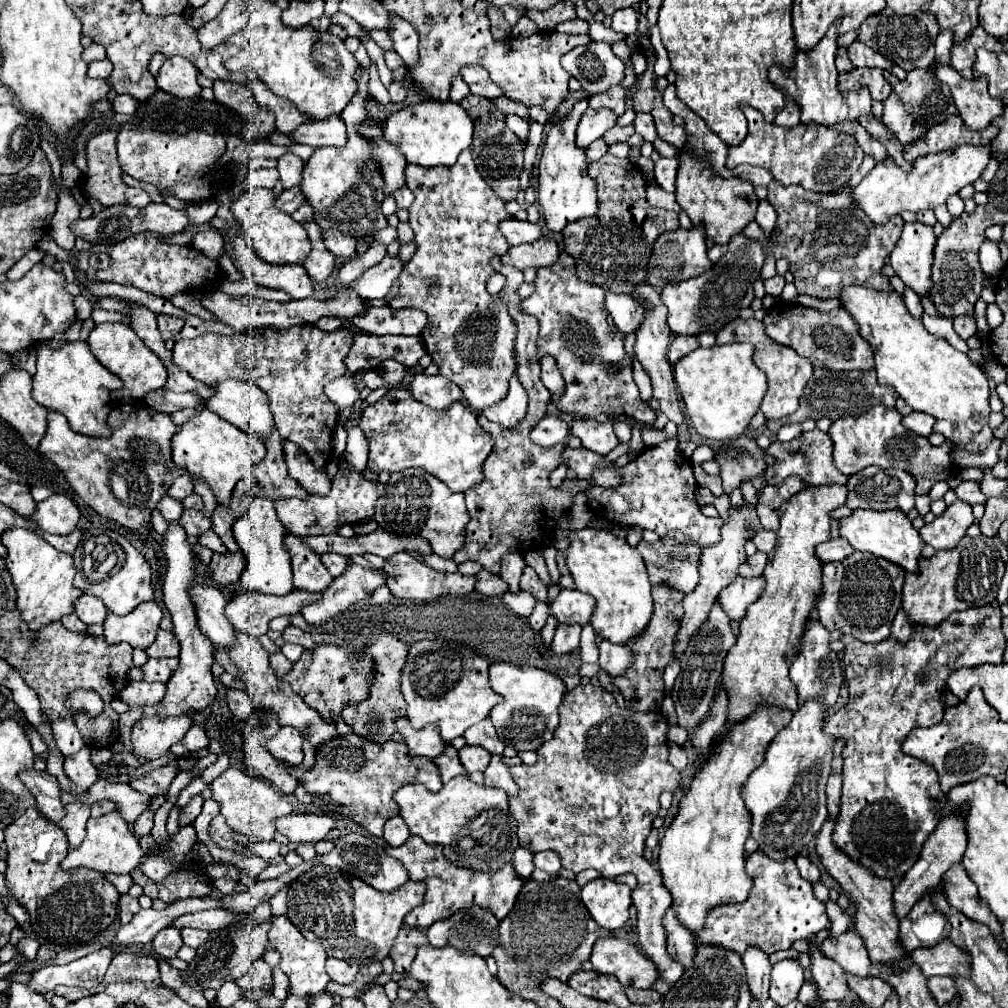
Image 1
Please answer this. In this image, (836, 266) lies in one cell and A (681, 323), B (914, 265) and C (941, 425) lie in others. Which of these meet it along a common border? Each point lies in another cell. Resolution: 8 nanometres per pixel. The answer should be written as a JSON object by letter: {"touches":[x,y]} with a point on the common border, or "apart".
{"A":{"touches":[755,240]},"B":{"touches":[897,241]},"C":{"touches":[865,286]}}

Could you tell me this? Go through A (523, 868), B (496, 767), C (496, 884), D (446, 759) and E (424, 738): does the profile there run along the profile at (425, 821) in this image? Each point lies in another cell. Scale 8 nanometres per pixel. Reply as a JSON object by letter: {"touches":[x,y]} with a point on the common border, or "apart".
{"A":{"touches":[513,853]},"B":{"touches":[499,788]},"C":{"touches":[453,863]},"D":{"touches":[455,777]},"E":"apart"}

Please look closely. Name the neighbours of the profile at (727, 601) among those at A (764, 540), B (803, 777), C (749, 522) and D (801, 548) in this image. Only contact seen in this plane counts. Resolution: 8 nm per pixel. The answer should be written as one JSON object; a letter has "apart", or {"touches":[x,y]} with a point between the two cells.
{"A":"apart","B":"apart","C":{"touches":[726,586]},"D":{"touches":[755,599]}}

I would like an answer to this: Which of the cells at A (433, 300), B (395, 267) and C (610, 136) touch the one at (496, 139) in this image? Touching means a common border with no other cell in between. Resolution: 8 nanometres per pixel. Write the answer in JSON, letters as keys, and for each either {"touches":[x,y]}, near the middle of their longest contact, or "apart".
{"A":{"touches":[484,179]},"B":"apart","C":"apart"}

